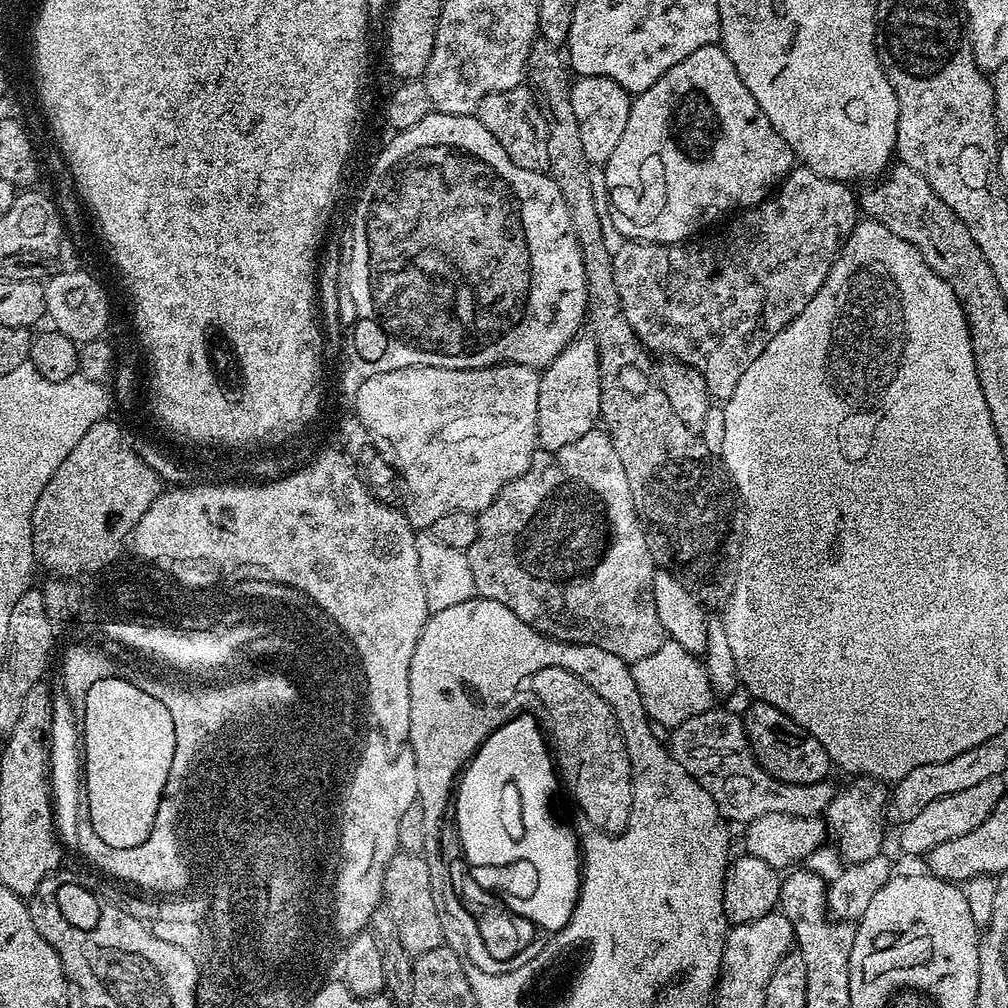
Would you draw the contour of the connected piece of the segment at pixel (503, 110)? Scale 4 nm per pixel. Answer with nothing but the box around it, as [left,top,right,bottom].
[474,86,547,173]

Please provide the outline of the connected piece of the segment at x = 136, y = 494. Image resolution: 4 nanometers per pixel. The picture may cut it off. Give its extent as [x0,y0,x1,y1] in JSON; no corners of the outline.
[32,418,161,573]

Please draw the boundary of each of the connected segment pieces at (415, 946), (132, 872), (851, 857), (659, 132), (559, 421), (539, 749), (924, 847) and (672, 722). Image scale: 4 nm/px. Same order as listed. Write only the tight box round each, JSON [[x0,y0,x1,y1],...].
[[382,851,446,954],[79,795,184,894],[824,777,889,864],[602,44,794,244],[538,334,600,452],[454,714,582,934],[900,776,1006,857],[630,639,714,729]]

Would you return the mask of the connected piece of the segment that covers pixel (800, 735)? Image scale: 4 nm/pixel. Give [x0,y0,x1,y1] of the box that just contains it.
[742,699,832,785]

